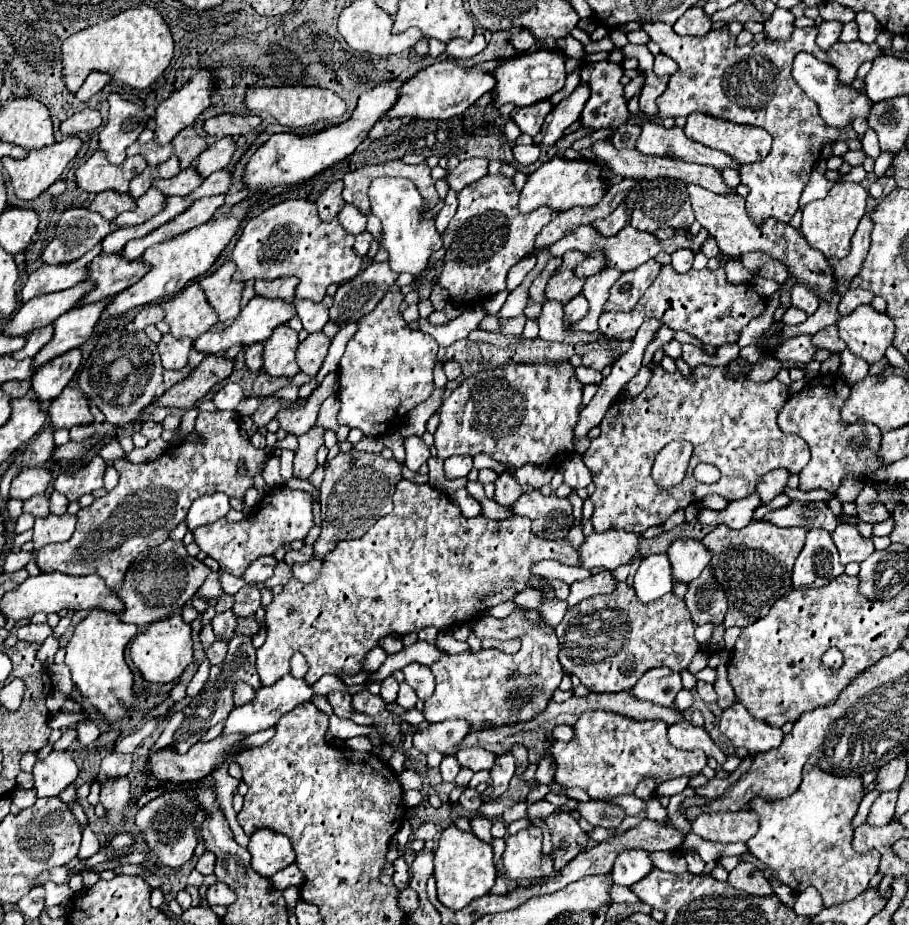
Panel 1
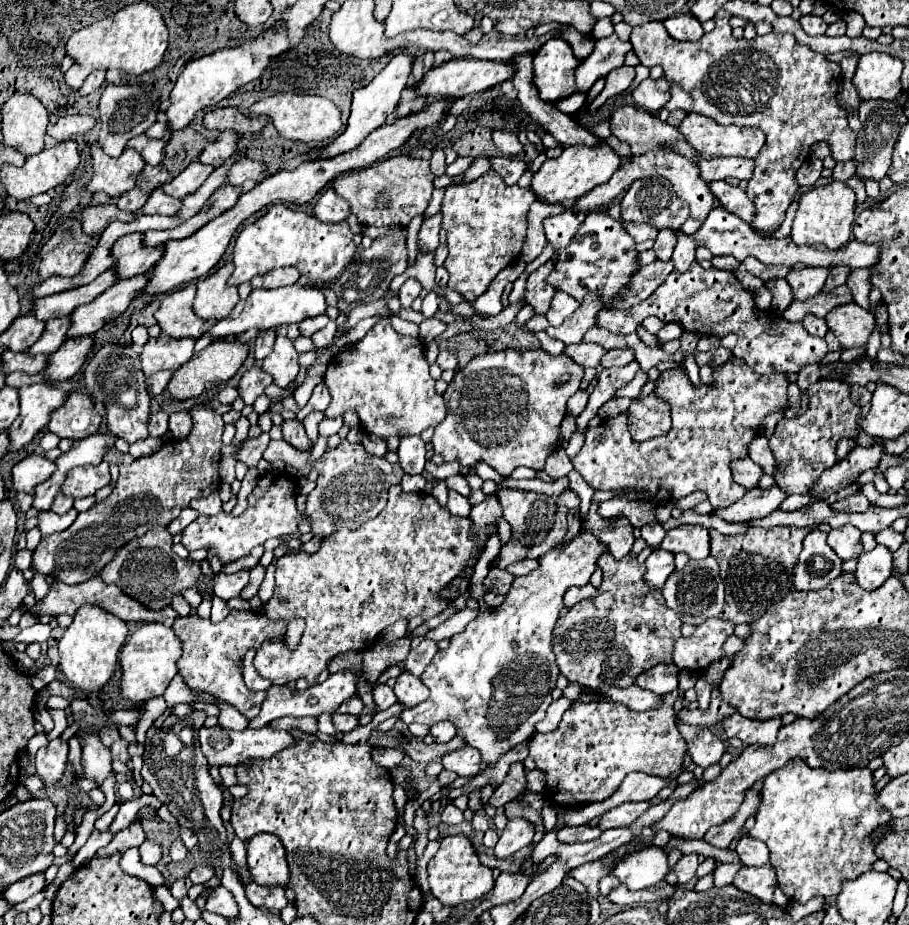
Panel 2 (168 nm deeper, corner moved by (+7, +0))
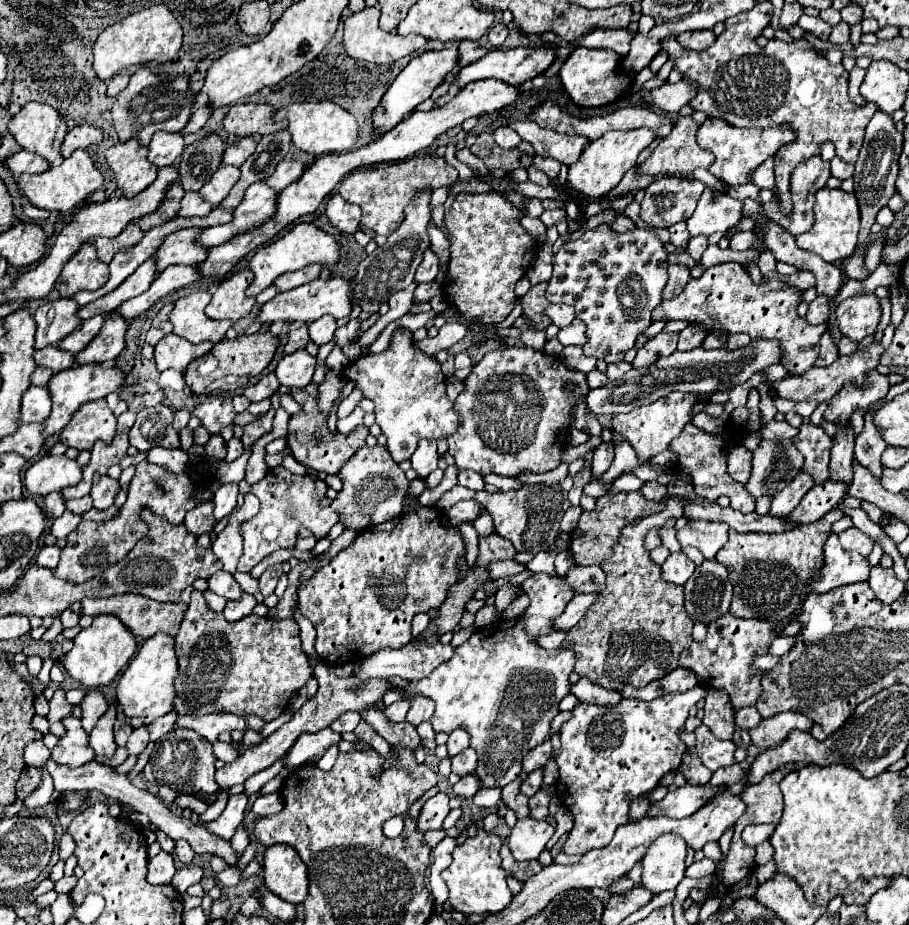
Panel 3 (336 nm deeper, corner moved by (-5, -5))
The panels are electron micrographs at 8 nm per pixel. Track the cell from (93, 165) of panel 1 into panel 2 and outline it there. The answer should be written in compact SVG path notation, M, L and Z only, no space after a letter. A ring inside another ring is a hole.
M91 146L91 158L95 176L87 184L87 190L105 192L109 196L121 196L123 192L129 192L145 166L139 152L131 148L127 148L119 158L109 158L99 146Z

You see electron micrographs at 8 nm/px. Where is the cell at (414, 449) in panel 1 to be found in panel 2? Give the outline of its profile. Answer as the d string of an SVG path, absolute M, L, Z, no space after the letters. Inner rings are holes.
M405 436L401 438L399 450L399 464L407 474L421 474L425 466L425 442L421 436Z

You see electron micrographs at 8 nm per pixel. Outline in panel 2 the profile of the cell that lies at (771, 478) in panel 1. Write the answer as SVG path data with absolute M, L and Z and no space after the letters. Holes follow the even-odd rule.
M751 458L733 460L731 462L731 472L733 472L733 480L747 490L755 488L759 478L763 476L763 468L759 468Z

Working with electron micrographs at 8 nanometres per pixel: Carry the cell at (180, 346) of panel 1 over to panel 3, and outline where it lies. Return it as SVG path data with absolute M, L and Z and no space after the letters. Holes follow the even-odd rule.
M165 335L157 347L155 347L155 365L159 371L165 371L165 369L175 369L175 371L185 371L187 365L193 361L193 359L199 359L203 355L207 355L211 351L213 343L209 341L203 341L199 345L195 343L189 343L187 339L183 337L177 337L177 335Z

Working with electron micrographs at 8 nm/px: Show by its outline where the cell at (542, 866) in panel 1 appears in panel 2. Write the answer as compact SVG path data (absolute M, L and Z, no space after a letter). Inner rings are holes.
M513 818L507 822L505 830L499 836L497 846L493 848L497 858L509 858L511 854L515 854L519 848L529 846L533 840L533 824L523 820L523 818Z

